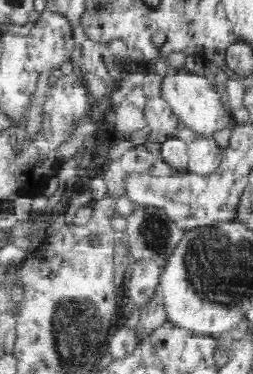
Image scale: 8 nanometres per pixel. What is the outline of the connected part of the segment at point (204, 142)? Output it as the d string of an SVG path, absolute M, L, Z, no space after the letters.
M198 137L189 144L188 171L197 176L212 175L223 159L223 145L213 139Z

